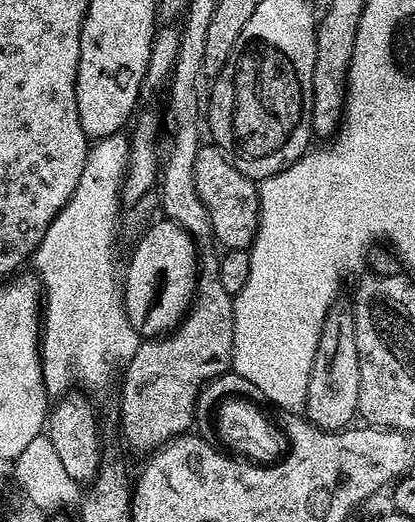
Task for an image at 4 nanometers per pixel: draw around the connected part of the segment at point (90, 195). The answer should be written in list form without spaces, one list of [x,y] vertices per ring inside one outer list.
[[[123,132],[98,139],[88,149],[85,168],[81,180],[77,180],[77,188],[73,188],[73,196],[51,221],[33,255],[42,298],[39,356],[43,360],[43,383],[51,396],[66,395],[75,381],[87,392],[105,389],[111,382],[111,365],[115,361],[127,363],[141,341],[123,305],[120,275],[119,278],[115,275],[115,237],[119,234],[119,206],[130,151],[128,135]]]

